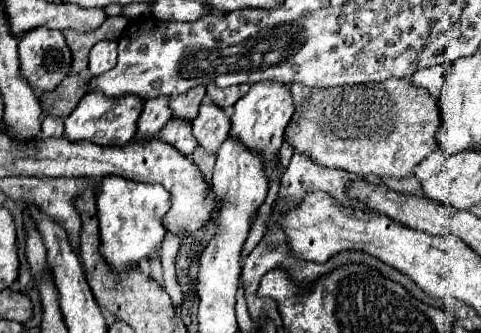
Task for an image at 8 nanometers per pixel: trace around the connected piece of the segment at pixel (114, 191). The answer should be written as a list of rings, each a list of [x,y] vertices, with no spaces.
[[[107,175],[101,179],[97,195],[97,217],[101,231],[101,253],[117,275],[125,273],[139,259],[147,259],[165,237],[163,217],[169,211],[169,195],[163,185],[139,183],[133,179]]]

